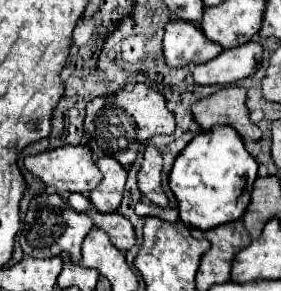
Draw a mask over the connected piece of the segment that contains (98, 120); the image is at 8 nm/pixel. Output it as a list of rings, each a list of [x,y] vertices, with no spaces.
[[[138,82],[114,94],[106,94],[106,96],[98,96],[90,100],[86,106],[84,132],[90,136],[86,146],[92,150],[96,158],[112,156],[122,166],[130,166],[136,160],[140,146],[148,138],[156,134],[174,132],[174,114],[166,108],[166,100],[158,90],[154,90],[148,84]]]

